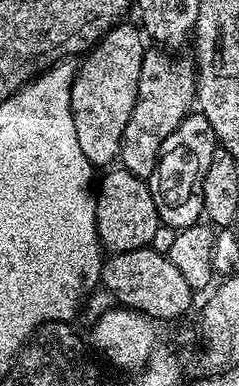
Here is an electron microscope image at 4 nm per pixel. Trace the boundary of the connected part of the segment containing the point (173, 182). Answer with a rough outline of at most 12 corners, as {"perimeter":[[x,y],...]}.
{"perimeter":[[192,111],[146,178],[162,224],[200,224],[205,171],[217,148]]}

